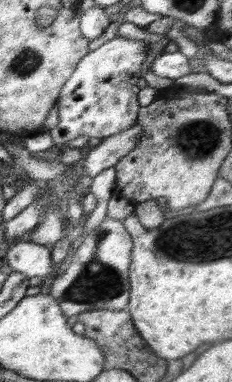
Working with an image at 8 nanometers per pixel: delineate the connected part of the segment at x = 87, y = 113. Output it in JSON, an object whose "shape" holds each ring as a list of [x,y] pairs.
{"shape":[[[117,35],[83,56],[56,99],[59,120],[48,131],[54,145],[62,146],[81,135],[104,138],[133,127],[139,111],[138,88],[133,86],[133,81],[140,75],[141,65],[148,54],[149,47],[142,41]]]}

